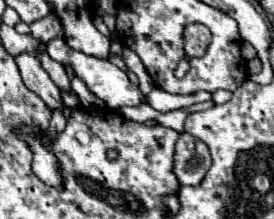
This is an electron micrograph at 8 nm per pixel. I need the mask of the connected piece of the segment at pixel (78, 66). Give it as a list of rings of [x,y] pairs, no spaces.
[[[54,38],[46,44],[46,50],[50,54],[52,60],[60,62],[60,64],[72,64],[76,76],[80,80],[84,80],[88,84],[88,88],[106,102],[108,108],[112,110],[120,110],[122,106],[140,106],[146,102],[146,96],[140,92],[140,88],[136,84],[130,82],[128,74],[124,70],[120,70],[118,66],[114,66],[110,60],[100,60],[100,58],[94,58],[94,56],[86,56],[82,52],[76,52],[72,50],[70,46],[66,46],[66,42],[62,38]]]

